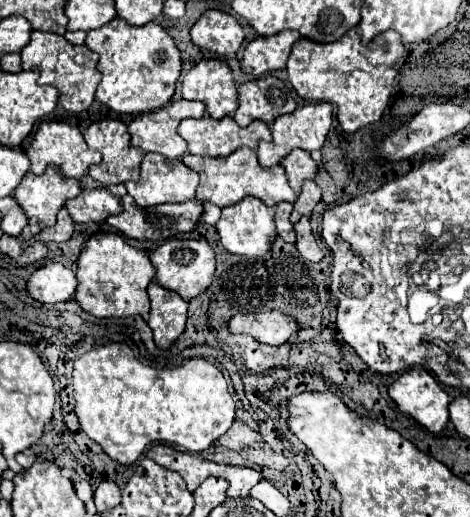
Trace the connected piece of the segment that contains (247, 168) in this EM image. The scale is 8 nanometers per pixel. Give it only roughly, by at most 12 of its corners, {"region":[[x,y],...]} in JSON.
{"region":[[252,148],[182,160],[200,174],[196,200],[226,208],[246,196],[296,202],[284,168]]}

